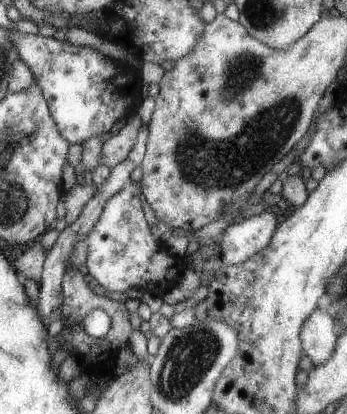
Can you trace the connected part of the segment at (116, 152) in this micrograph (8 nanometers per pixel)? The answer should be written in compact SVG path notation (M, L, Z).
M135 113L131 114L118 134L104 140L99 164L112 169L122 162L136 144L137 134L142 125L140 116Z

